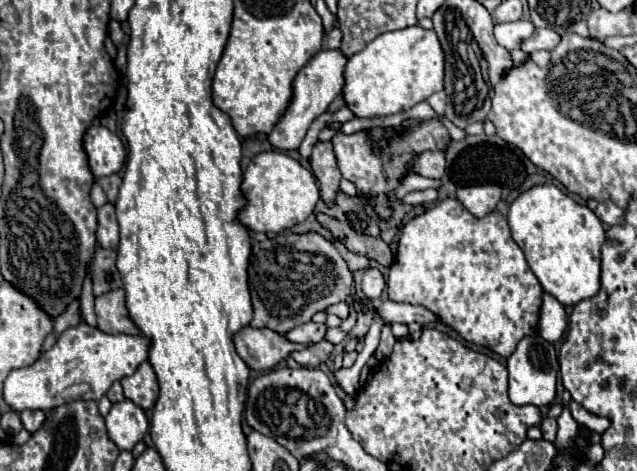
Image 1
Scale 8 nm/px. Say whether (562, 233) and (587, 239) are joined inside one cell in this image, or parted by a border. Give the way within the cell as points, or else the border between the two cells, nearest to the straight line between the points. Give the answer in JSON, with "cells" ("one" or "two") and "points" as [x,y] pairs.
{"cells":"one","points":[[583,241]]}

